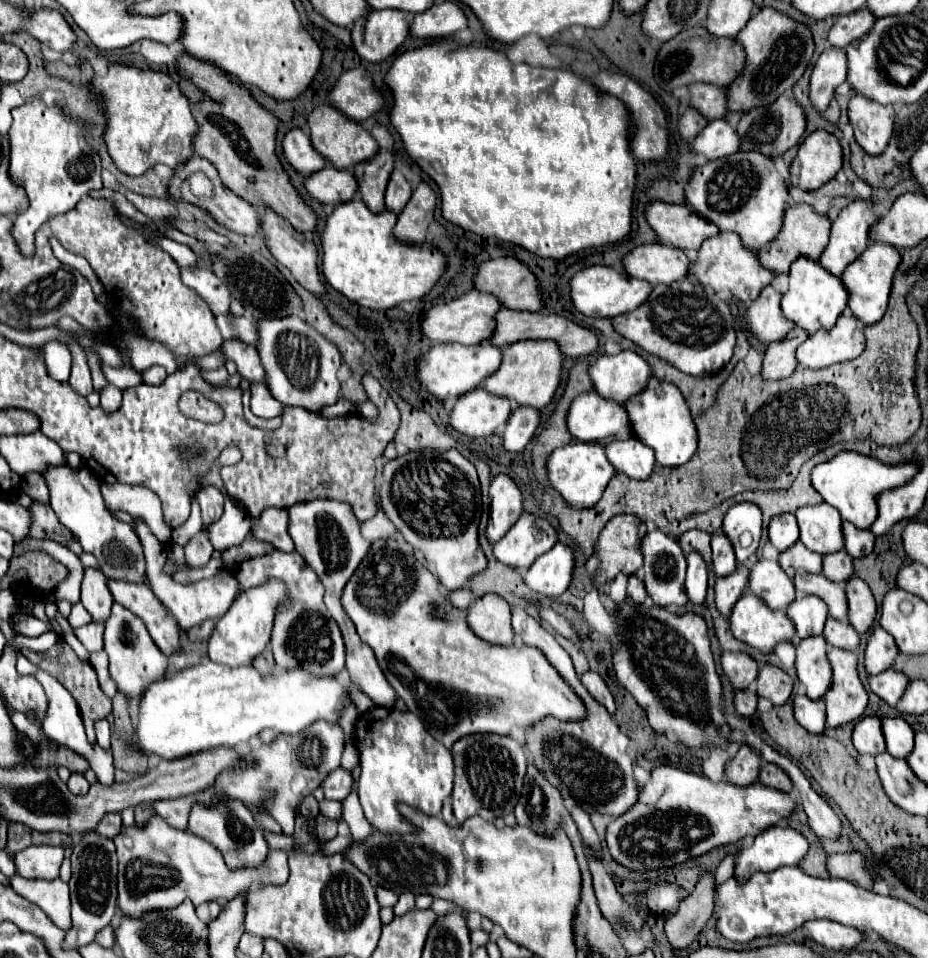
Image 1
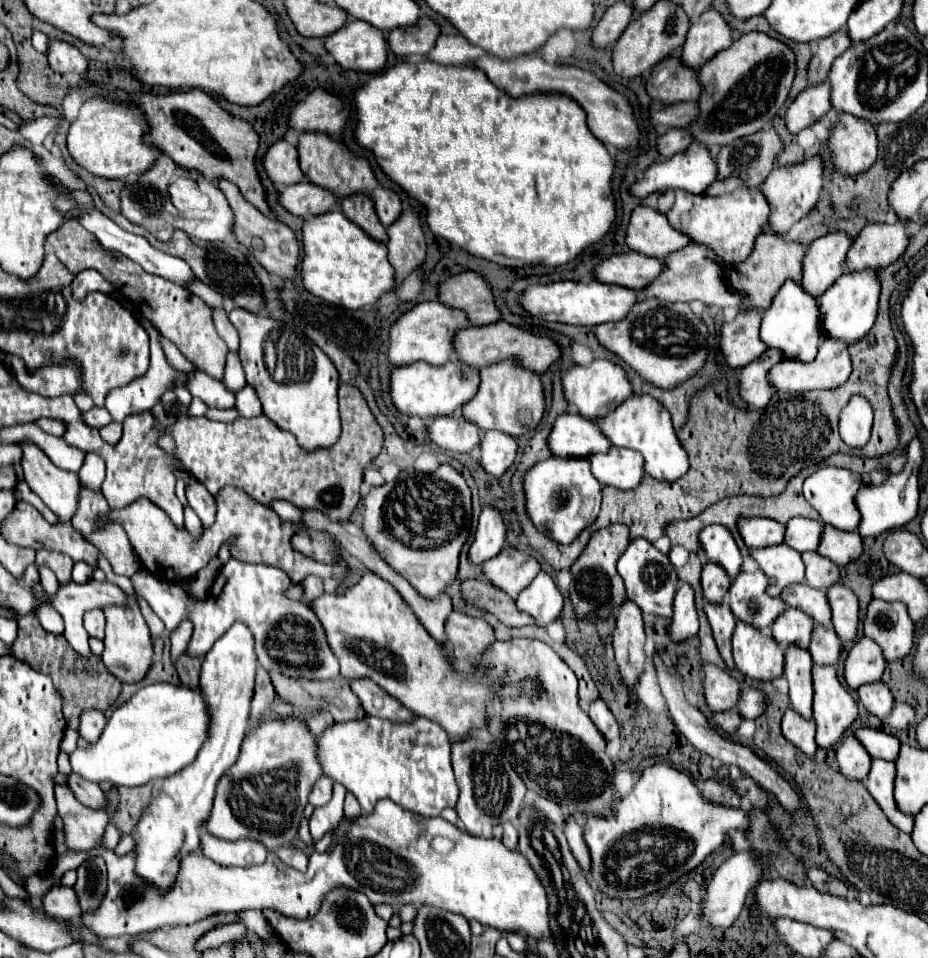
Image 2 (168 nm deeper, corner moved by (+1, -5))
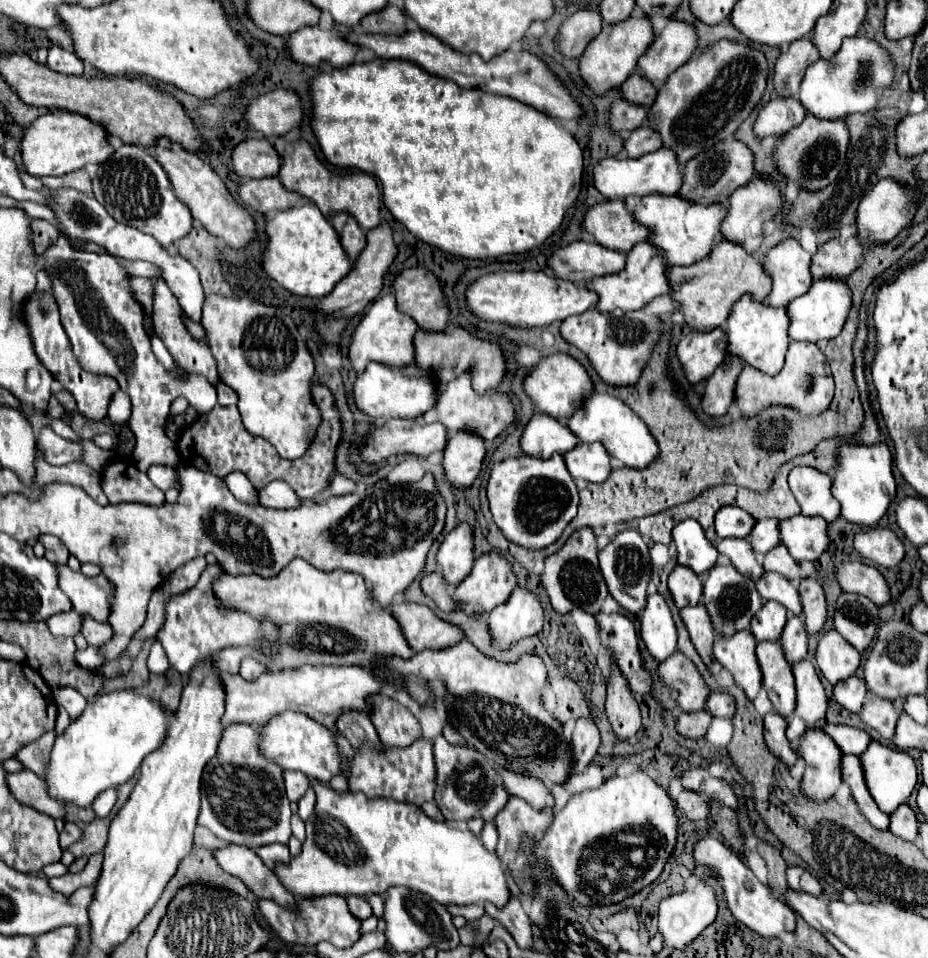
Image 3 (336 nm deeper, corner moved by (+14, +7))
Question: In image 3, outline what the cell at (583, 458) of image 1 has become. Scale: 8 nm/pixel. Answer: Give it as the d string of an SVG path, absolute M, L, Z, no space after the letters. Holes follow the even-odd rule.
M517 456L497 462L491 468L487 498L501 534L509 542L529 550L543 550L557 542L565 526L575 518L579 504L579 494L565 468L563 456L551 456L549 460Z

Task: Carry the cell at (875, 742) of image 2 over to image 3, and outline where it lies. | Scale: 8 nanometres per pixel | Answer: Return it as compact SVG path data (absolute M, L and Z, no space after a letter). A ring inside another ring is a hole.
M823 726L821 730L835 742L835 746L841 750L841 754L859 756L861 752L865 752L865 748L869 746L869 740L871 740L871 736L865 730L851 728L851 726Z

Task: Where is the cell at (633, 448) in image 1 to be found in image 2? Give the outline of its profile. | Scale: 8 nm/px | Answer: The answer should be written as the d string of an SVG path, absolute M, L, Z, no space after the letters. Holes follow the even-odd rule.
M612 446L606 454L594 454L588 458L594 476L600 484L614 488L636 488L644 478L644 460L630 448Z

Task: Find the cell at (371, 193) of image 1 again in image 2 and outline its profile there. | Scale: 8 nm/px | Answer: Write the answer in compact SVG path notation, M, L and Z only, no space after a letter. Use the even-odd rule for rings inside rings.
M368 194L346 196L342 200L342 212L350 220L354 220L356 224L360 224L360 228L364 232L370 232L370 236L374 236L376 240L382 240L384 244L388 242L388 232L382 226L382 222L378 220L378 214L374 210L374 202L370 200Z

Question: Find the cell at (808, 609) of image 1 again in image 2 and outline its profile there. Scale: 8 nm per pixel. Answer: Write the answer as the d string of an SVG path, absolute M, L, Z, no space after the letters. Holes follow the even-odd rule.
M788 608L772 624L772 636L782 648L788 648L790 644L796 644L800 648L808 648L812 630L814 630L812 616L808 616L806 612L798 610L798 608Z

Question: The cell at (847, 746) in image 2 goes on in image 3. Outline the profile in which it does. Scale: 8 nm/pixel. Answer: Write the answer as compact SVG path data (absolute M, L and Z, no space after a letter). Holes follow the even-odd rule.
M807 728L807 732L799 738L795 752L805 762L801 794L815 802L833 798L841 786L841 752L833 748L833 740L829 740L829 736L817 728Z

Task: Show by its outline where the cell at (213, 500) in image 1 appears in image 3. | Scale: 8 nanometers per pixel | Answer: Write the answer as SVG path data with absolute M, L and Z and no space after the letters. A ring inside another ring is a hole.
M155 464L155 466L149 466L147 476L149 476L149 480L151 480L157 488L161 488L161 490L165 492L165 490L169 490L171 486L175 486L177 472L175 472L175 468L171 468L171 466Z

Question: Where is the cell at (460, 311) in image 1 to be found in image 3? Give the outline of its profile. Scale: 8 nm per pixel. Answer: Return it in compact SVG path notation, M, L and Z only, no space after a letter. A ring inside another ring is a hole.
M385 294L381 298L377 298L375 302L371 302L365 308L363 318L359 320L357 328L353 330L351 342L349 342L349 360L351 366L357 374L361 374L369 362L379 362L379 364L387 364L387 366L407 366L413 364L413 336L417 332L417 324L413 324L413 320L409 320L409 316L397 312L393 294Z

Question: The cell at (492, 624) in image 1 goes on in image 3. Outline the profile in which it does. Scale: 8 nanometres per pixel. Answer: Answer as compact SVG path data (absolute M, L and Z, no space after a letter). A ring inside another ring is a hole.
M401 602L393 604L389 612L399 622L401 632L413 652L421 652L425 648L441 650L463 640L463 632L459 628L439 620L427 606Z

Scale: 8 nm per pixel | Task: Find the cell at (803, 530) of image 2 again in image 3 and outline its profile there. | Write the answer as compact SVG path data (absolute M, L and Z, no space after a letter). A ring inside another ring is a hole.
M759 520L759 522L755 522L753 530L749 532L749 544L751 544L751 550L757 556L767 554L771 548L775 548L779 544L777 524L779 524L779 520Z

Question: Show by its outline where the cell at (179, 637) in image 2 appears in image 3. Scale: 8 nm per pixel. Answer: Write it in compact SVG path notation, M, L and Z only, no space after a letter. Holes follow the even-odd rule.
M155 642L151 646L151 654L147 658L147 668L149 668L151 674L165 674L169 670L169 662L167 662L165 650L161 648L159 642Z

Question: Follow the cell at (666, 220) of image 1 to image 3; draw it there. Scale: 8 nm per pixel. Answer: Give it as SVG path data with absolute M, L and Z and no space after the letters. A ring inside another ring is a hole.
M621 200L591 206L583 216L581 228L589 232L597 244L617 252L629 252L633 244L643 242L645 236L649 236L645 228L633 224L633 216L629 216L629 210Z

